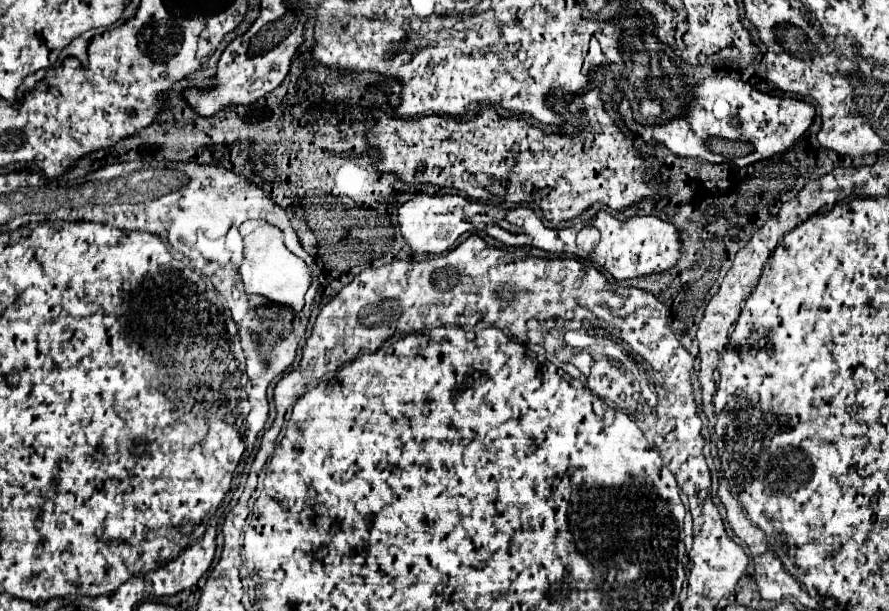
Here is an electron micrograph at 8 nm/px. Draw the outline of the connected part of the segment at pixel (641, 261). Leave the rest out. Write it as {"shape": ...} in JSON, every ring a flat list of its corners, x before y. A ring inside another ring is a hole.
{"shape":[[598,210,590,224,592,225,585,226,577,234,577,246,586,253,592,251,592,260,600,264,606,272,610,272,616,280,636,278,650,272,664,272,672,268,680,258,680,238,676,228,656,216,632,216,626,220,618,220,612,214],[599,230,602,232,600,244]]}

